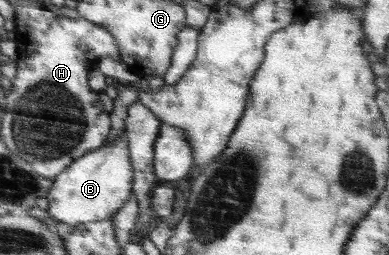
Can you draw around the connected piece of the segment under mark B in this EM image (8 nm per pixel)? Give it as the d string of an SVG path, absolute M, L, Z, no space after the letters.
M124 132L110 142L110 145L102 145L74 162L62 176L56 178L48 196L50 216L59 222L77 226L103 221L116 214L132 194L134 172L129 153L128 138Z

